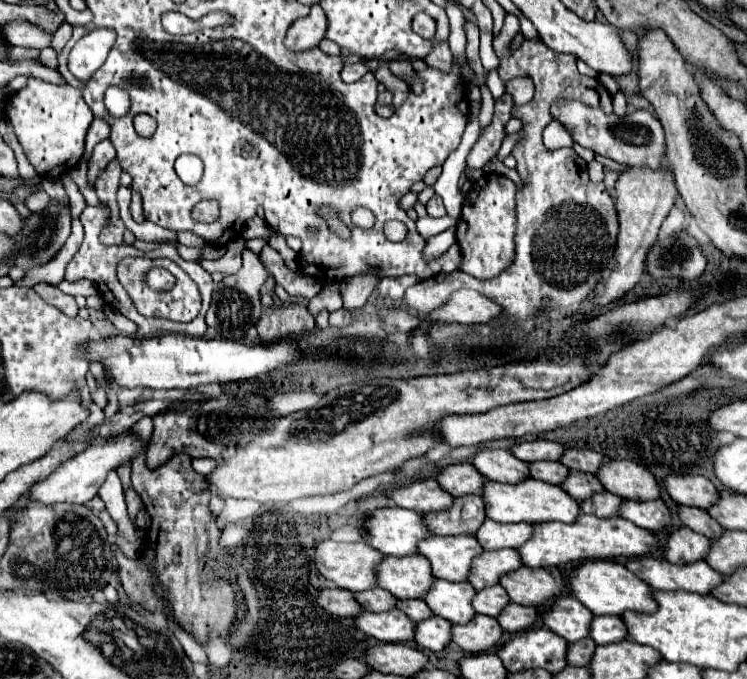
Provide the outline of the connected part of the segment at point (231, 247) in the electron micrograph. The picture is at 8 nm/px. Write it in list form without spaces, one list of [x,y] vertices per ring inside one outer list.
[[[240,237],[235,241],[231,241],[227,245],[227,251],[221,259],[217,260],[201,260],[201,267],[205,271],[209,271],[210,274],[215,271],[221,271],[225,275],[231,275],[239,269],[239,265],[242,265],[242,250],[245,248],[245,239]]]

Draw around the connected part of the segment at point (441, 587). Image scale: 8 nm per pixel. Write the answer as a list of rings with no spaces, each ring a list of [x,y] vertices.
[[[435,579],[427,595],[421,599],[431,607],[435,617],[443,617],[451,623],[467,623],[473,619],[475,609],[471,607],[471,599],[475,589],[469,583],[451,583],[443,579]]]

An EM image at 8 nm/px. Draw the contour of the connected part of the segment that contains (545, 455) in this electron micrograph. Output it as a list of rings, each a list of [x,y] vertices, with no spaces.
[[[545,439],[523,441],[511,447],[511,453],[521,461],[559,461],[563,451],[565,451],[563,445]]]

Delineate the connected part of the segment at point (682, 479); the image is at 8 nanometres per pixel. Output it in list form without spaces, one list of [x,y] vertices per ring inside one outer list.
[[[667,475],[663,485],[669,497],[679,505],[709,509],[719,497],[715,485],[703,475]]]

